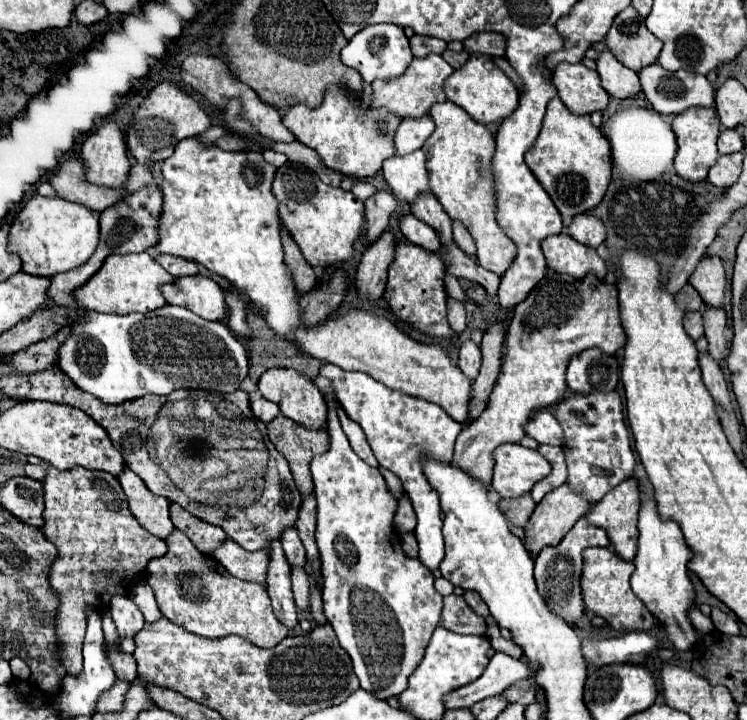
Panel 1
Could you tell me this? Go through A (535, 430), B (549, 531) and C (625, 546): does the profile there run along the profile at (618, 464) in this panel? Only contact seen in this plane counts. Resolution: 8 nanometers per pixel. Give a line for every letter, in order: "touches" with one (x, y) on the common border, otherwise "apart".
A: touches (560, 427)
B: touches (577, 493)
C: touches (611, 490)

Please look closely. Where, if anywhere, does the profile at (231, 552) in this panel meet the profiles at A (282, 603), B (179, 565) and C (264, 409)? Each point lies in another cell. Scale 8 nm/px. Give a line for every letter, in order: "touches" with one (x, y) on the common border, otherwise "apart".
A: touches (267, 568)
B: touches (234, 575)
C: apart

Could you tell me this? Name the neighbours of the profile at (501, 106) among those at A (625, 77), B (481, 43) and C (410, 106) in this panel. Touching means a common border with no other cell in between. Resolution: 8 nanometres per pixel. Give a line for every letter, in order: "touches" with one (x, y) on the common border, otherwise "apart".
A: apart
B: touches (481, 53)
C: touches (443, 84)

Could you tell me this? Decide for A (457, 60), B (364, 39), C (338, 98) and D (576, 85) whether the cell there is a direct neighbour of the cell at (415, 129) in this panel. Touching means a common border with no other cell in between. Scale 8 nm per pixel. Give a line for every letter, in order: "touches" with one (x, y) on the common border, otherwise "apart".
A: apart
B: apart
C: touches (394, 135)
D: apart

